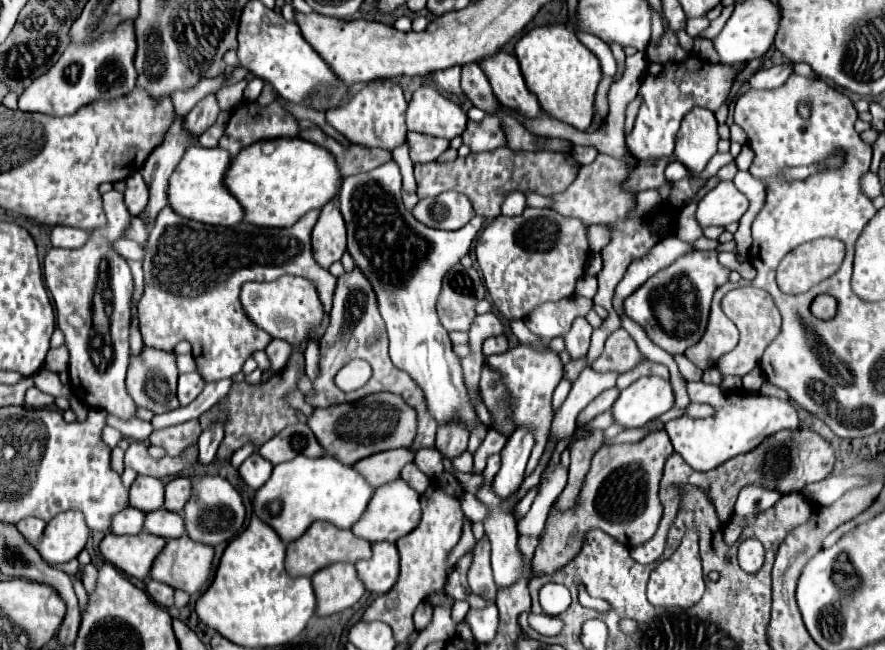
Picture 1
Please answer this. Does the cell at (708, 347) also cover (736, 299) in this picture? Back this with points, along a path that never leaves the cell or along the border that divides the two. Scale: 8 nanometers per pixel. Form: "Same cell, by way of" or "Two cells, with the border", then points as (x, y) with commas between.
Two cells, with the border (715, 365), (719, 358), (733, 350), (740, 340), (740, 332), (737, 326), (724, 314), (721, 307), (725, 294), (735, 288)

